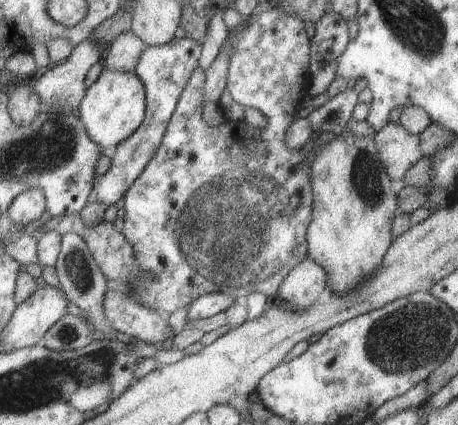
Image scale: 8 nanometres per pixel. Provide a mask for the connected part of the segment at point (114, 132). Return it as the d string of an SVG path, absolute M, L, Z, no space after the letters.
M104 65L98 78L87 86L76 112L86 128L88 138L100 151L116 146L142 124L145 115L144 85L134 72L110 70Z

